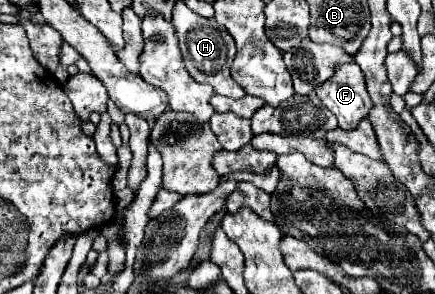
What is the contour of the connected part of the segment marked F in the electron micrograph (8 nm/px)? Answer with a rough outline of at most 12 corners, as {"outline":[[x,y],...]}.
{"outline":[[340,64],[316,94],[344,130],[372,108],[362,70]]}

